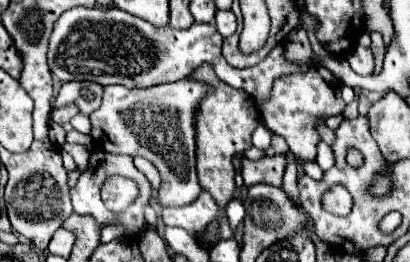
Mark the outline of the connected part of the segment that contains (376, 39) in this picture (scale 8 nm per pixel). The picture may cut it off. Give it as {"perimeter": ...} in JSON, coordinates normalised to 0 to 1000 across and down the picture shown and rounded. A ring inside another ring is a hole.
{"perimeter":[[[905,126],[905,191],[915,225],[915,263],[910,263],[910,286],[924,286],[929,271],[929,248],[934,248],[934,198],[941,198],[939,164],[934,164],[934,141],[929,126]],[[934,176],[939,179],[934,187]]]}

